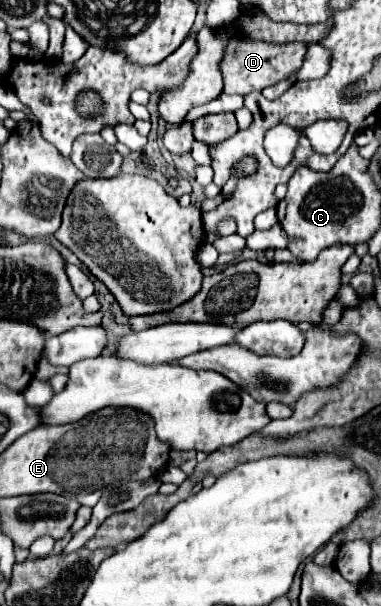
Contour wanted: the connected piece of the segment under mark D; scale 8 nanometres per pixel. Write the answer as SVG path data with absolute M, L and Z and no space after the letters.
M230 36L220 64L222 78L224 78L224 92L246 96L250 92L262 92L266 86L272 86L280 80L294 76L294 72L298 72L298 68L302 66L302 56L306 54L306 48L308 46L302 42L268 44L268 42Z

